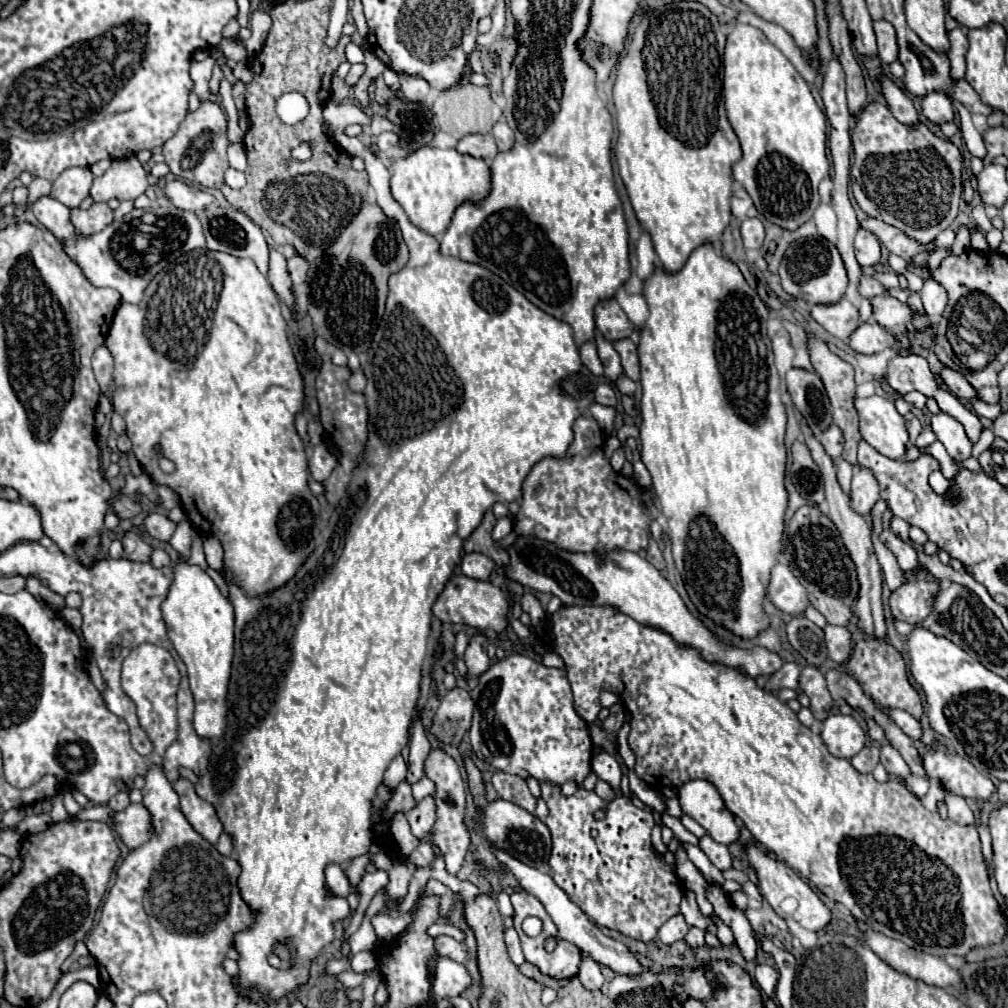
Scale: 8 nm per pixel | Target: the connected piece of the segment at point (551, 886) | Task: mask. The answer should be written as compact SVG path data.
M491 847L491 851L493 851L493 855L515 875L515 879L519 881L519 885L521 885L527 893L531 893L533 897L537 897L537 899L545 905L547 913L551 915L553 923L555 923L557 929L559 929L559 937L561 937L561 939L575 943L575 945L577 945L587 957L591 957L595 963L601 963L601 965L613 969L615 973L619 973L619 975L633 977L633 975L641 975L641 973L649 971L649 969L645 969L645 967L635 959L635 955L633 955L621 941L617 941L617 939L613 939L613 937L607 937L607 935L567 897L567 893L565 893L561 887L555 885L555 881L553 881L547 873L541 873L541 871L537 871L535 867L529 867L529 865L525 865L525 863L519 863L515 857L507 855L507 851L499 851L497 847Z

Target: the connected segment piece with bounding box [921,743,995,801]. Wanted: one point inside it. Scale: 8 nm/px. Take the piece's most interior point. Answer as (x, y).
(955, 773)

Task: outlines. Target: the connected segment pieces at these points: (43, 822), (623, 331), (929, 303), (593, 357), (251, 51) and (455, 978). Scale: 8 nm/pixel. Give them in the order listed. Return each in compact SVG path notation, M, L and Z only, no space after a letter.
M37 815L37 817L25 817L15 829L19 835L33 835L33 833L41 833L51 825L51 817L49 815Z
M615 297L599 301L595 305L595 323L597 331L603 333L609 341L619 341L633 333L633 325L629 323L627 315L623 313Z
M929 277L924 281L919 295L923 307L925 307L925 311L927 311L931 317L935 317L935 319L941 317L941 313L943 313L945 307L947 307L947 291Z
M587 341L579 347L579 353L581 353L581 359L583 363L589 367L589 371L593 371L595 375L603 375L603 365L597 357L597 349L595 349L595 343L593 341Z
M253 11L251 13L251 19L249 19L249 29L251 29L251 37L249 41L245 43L247 47L247 55L253 57L259 53L265 37L267 37L267 31L271 27L271 17L263 11Z
M441 957L435 963L431 973L431 993L435 997L455 997L461 995L471 985L471 977L465 965L455 963L453 959Z

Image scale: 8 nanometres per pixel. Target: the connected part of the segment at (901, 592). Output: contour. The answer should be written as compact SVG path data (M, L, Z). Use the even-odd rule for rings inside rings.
M919 567L907 573L907 583L891 593L889 607L895 619L907 623L923 621L933 607L933 597L939 591L939 583Z

